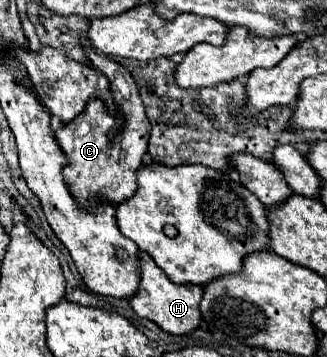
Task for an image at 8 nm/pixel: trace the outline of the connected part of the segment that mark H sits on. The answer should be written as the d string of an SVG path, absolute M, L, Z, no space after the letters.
M141 253L141 283L135 299L131 297L131 307L139 317L145 317L153 323L157 323L163 331L171 335L187 335L193 333L199 323L201 323L201 303L203 297L203 287L199 285L175 285L157 265L155 261L147 255Z

